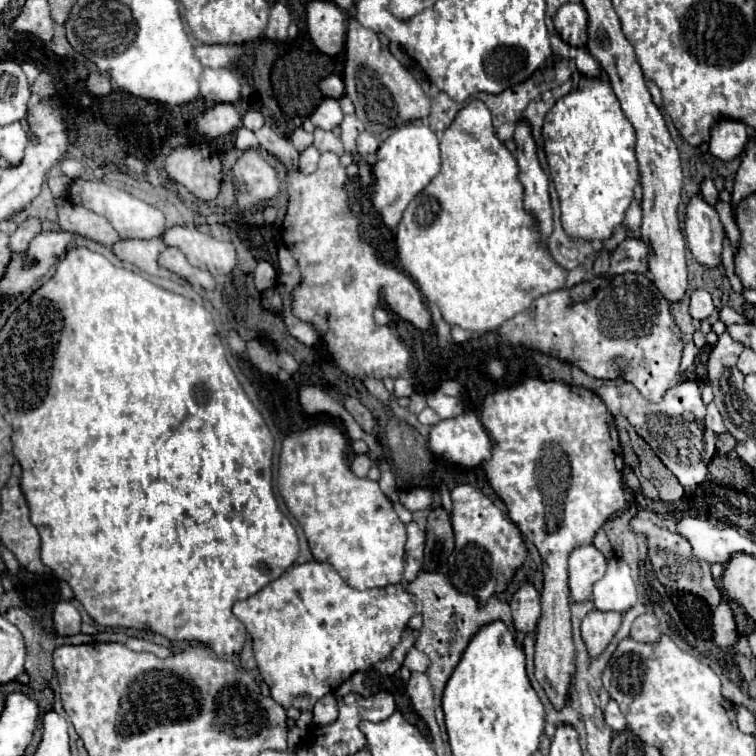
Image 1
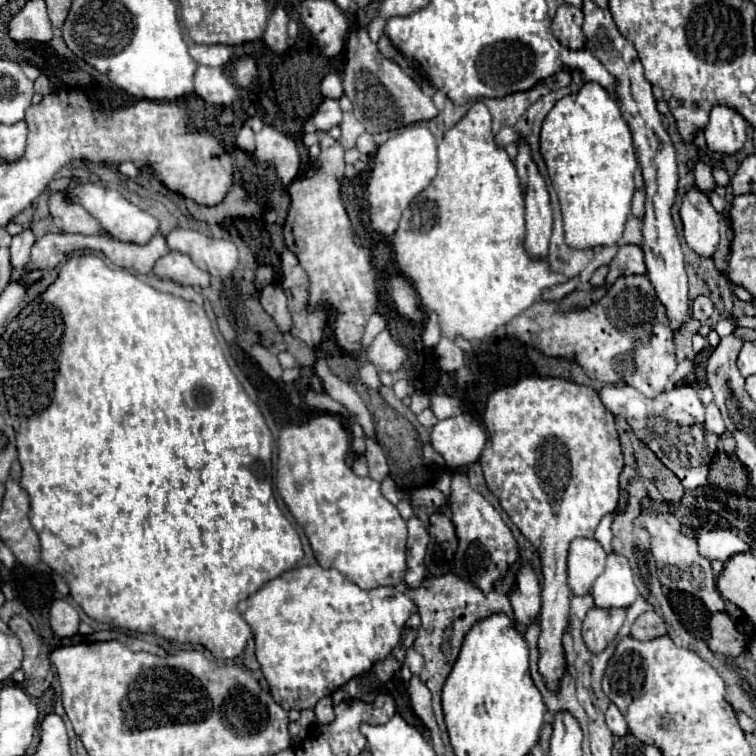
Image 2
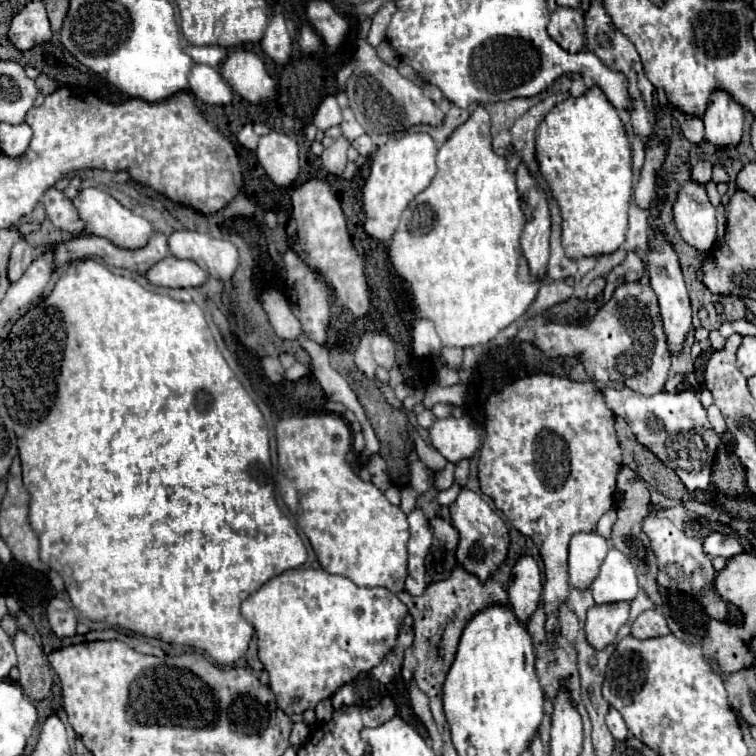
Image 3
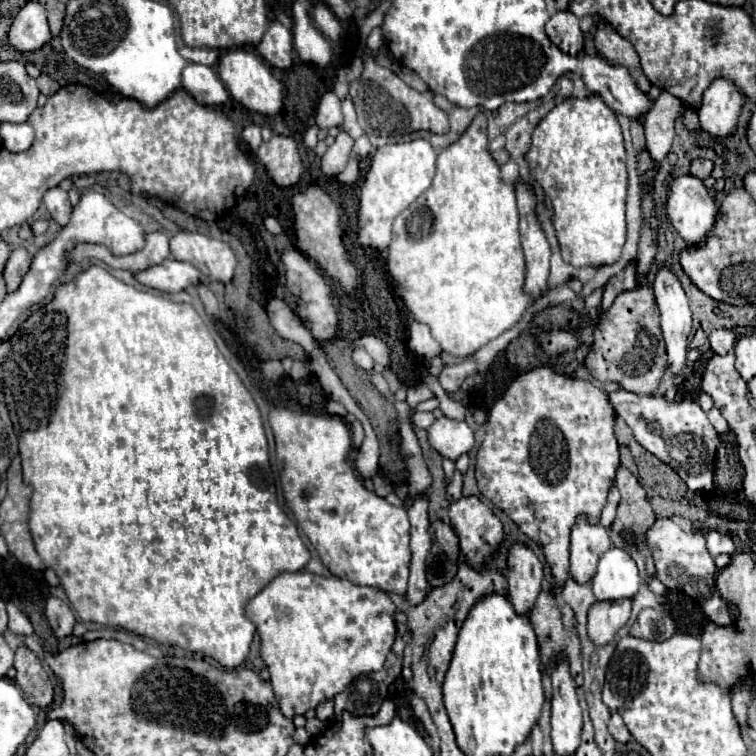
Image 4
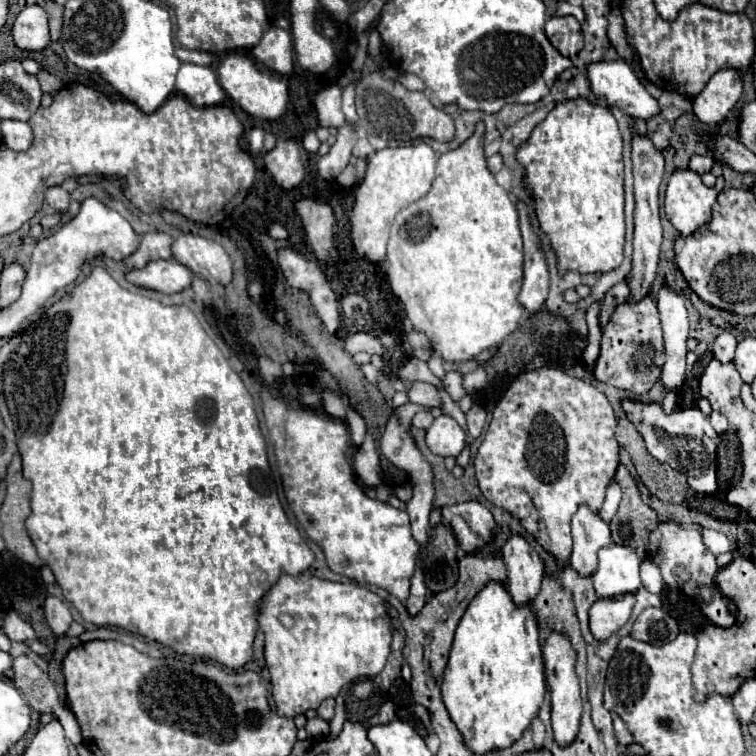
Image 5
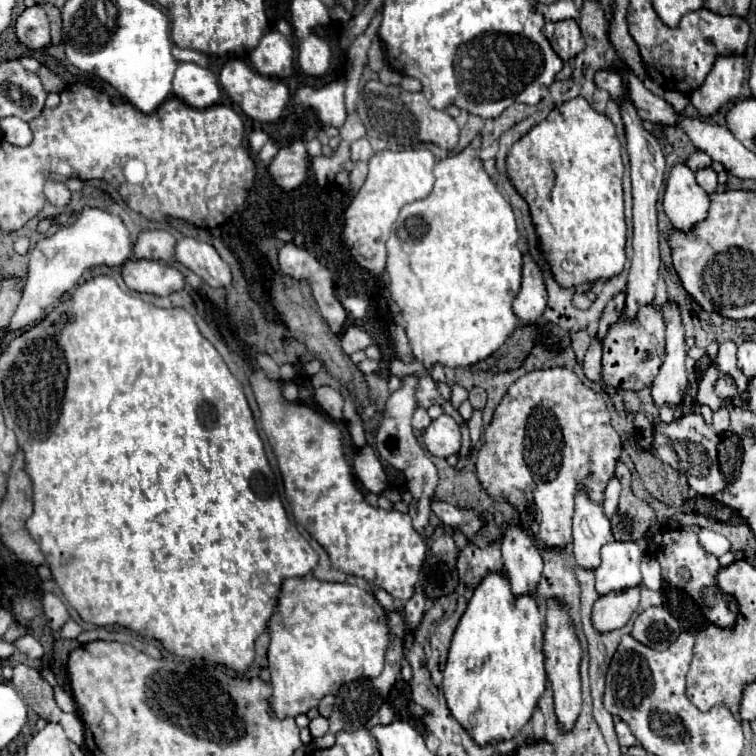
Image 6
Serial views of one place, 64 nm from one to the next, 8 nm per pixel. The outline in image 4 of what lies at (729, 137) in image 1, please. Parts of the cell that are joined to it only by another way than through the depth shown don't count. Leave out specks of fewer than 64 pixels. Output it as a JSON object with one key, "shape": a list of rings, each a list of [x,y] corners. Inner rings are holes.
{"shape":[[[724,78],[714,80],[704,92],[702,106],[698,108],[702,130],[706,130],[714,138],[732,136],[740,120],[742,104],[744,98],[732,82]]]}

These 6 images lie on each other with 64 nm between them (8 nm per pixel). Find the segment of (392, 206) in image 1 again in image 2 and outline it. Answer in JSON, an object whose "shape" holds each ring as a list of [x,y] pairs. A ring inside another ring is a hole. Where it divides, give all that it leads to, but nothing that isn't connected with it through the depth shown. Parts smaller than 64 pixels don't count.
{"shape":[[[404,126],[400,134],[392,136],[390,140],[378,146],[368,182],[372,230],[386,236],[392,236],[396,232],[402,212],[436,176],[436,166],[438,166],[436,150],[438,150],[436,138],[426,126]]]}

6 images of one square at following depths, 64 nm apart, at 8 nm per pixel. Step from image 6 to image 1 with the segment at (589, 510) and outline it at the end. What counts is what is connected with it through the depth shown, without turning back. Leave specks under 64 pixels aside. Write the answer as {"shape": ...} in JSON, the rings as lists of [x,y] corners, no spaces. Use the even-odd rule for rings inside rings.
{"shape":[[[592,544],[580,546],[570,554],[570,598],[574,602],[590,600],[592,586],[606,572],[606,558]]]}

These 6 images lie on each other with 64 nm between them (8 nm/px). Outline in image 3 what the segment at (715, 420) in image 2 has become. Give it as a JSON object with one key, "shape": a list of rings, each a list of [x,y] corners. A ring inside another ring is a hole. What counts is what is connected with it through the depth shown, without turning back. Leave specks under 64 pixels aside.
{"shape":[[[714,404],[708,408],[708,422],[710,422],[710,426],[712,426],[718,434],[726,432],[726,422],[724,422],[724,418],[722,418],[720,410],[718,410]]]}

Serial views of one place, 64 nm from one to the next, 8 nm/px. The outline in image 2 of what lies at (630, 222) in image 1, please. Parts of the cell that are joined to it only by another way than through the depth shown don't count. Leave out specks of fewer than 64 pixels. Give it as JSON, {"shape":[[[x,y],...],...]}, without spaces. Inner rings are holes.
{"shape":[[[644,188],[636,190],[634,200],[632,200],[632,216],[642,218],[644,216]]]}

